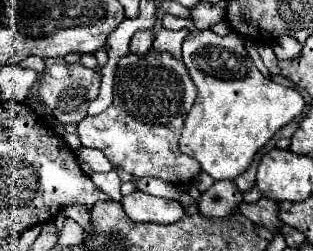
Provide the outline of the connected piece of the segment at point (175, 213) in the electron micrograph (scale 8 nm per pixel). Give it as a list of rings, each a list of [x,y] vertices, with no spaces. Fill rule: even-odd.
[[[132,191],[130,195],[124,195],[120,199],[126,215],[132,221],[138,223],[176,223],[182,215],[184,209],[178,201],[174,199],[164,199],[164,197],[154,197],[142,191]]]

